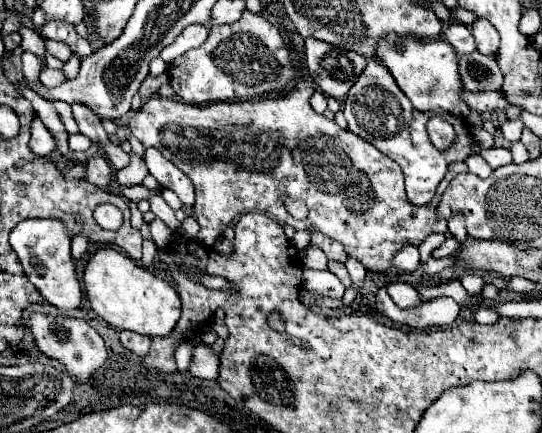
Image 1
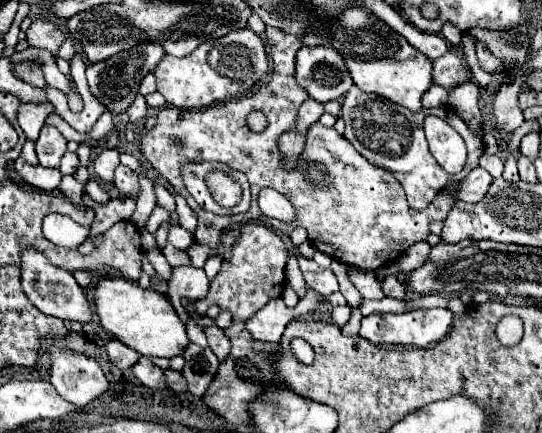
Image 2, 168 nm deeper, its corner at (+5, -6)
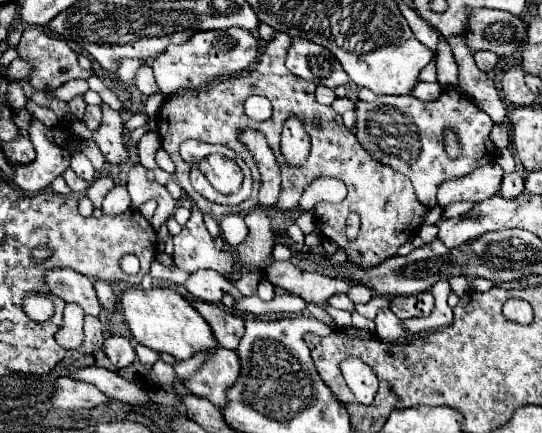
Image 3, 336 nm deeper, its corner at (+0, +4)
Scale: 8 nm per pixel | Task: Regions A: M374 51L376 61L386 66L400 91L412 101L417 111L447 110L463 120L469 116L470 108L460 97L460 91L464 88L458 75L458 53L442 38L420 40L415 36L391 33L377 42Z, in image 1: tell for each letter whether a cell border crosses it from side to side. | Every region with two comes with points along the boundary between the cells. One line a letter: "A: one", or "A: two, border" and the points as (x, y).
A: one

